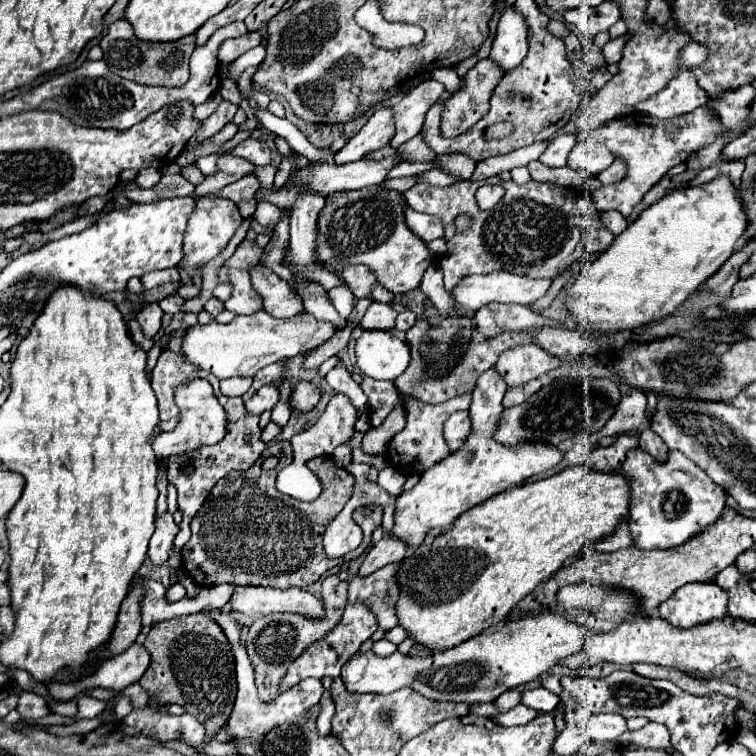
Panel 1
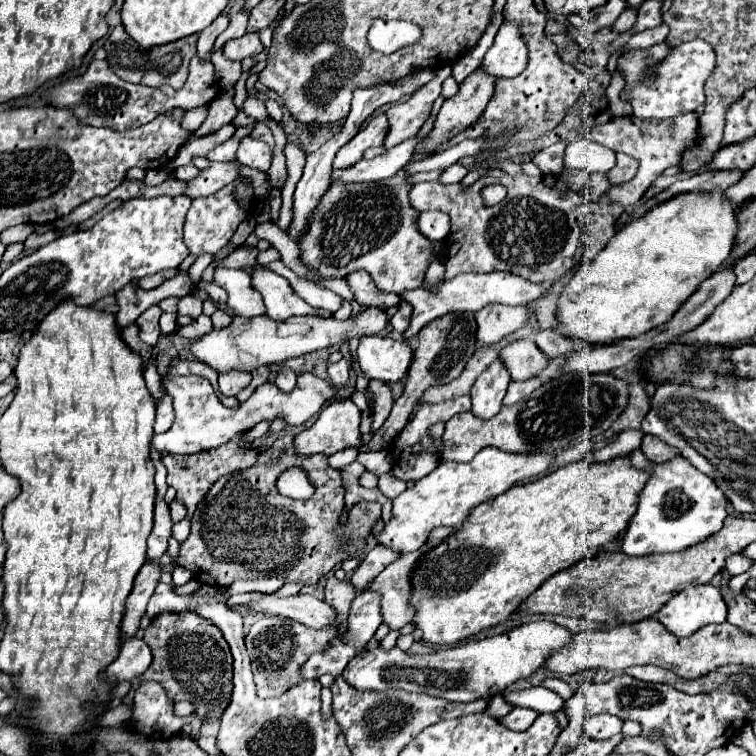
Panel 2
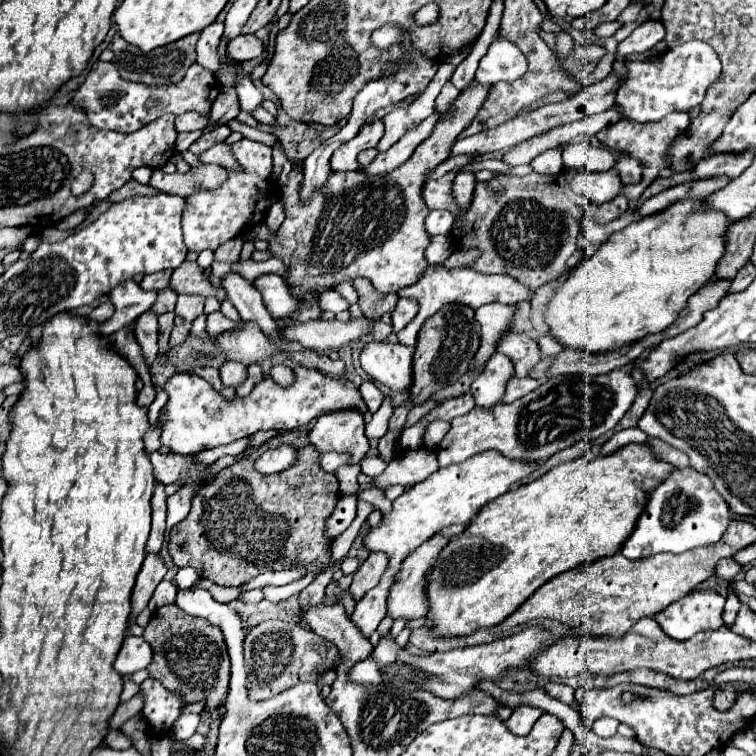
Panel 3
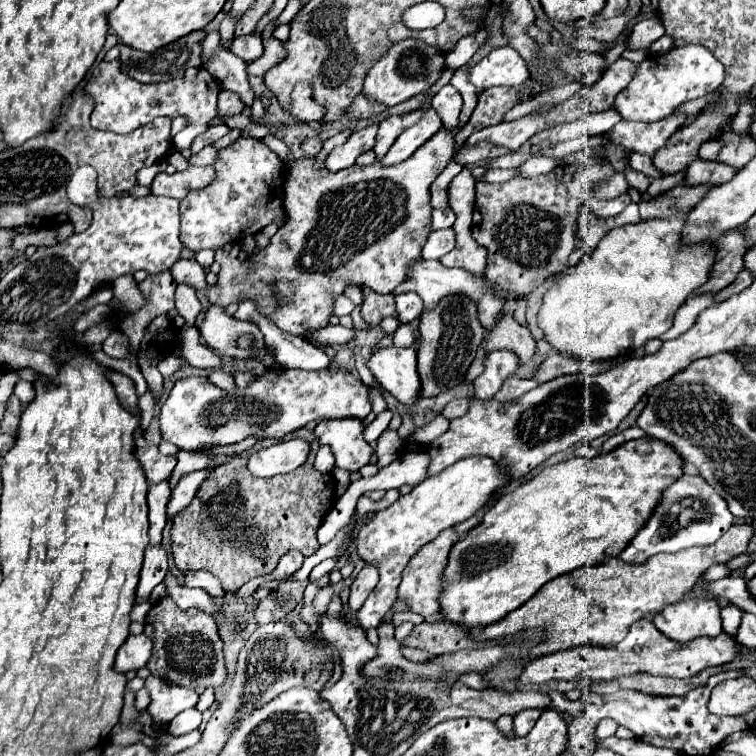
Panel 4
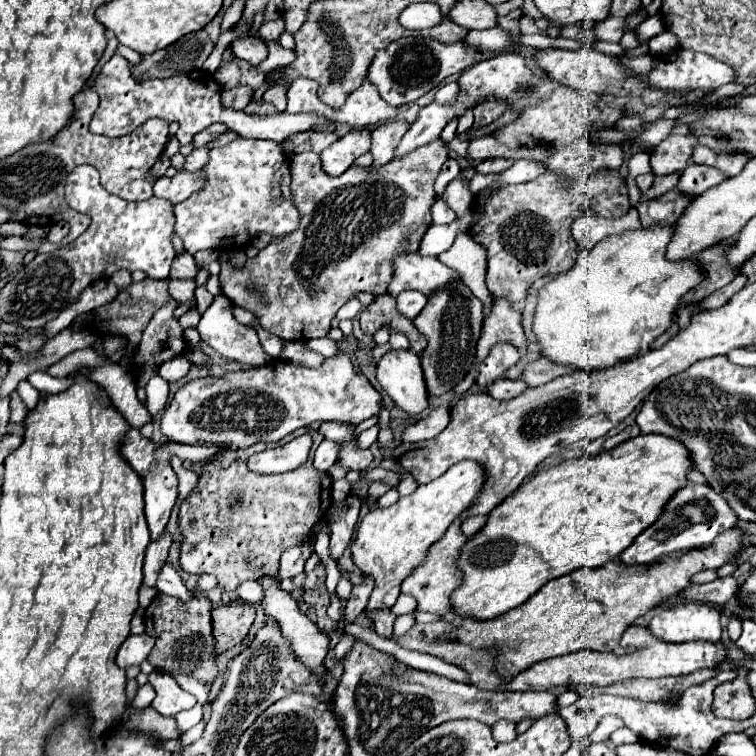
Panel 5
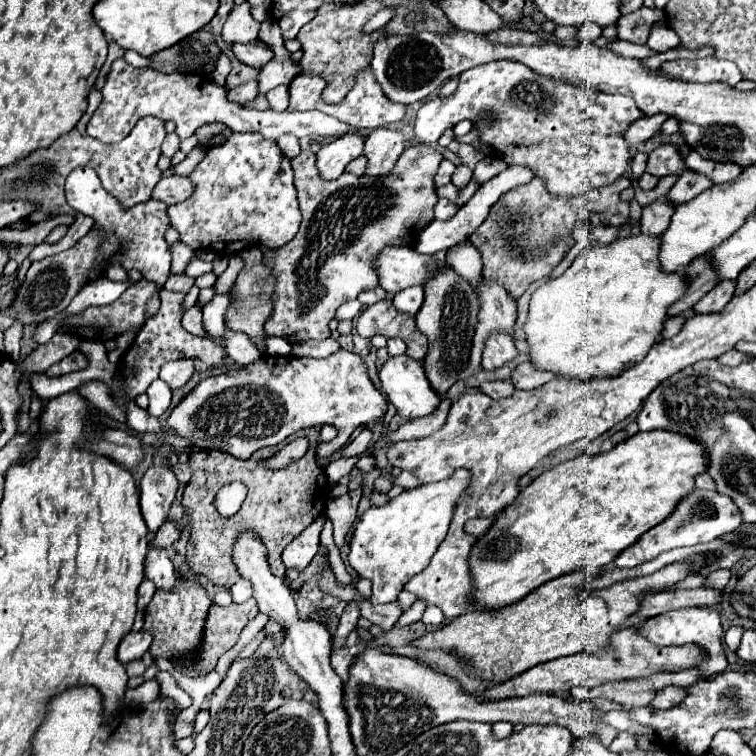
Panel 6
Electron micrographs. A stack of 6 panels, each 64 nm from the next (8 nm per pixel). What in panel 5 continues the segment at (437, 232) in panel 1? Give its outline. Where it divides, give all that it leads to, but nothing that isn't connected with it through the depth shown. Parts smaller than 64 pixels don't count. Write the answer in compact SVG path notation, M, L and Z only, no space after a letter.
M438 198L434 202L434 206L432 206L432 220L434 220L434 224L446 224L446 222L450 222L454 218L456 218L454 210L450 210L450 206L442 198Z

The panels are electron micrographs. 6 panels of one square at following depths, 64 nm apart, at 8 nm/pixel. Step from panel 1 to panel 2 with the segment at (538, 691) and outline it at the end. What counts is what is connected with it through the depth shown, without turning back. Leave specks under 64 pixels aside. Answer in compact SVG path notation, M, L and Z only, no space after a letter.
M544 686L538 688L528 688L528 690L502 690L500 696L510 704L510 706L524 706L532 708L536 712L564 712L564 700L554 694L552 690L546 690Z

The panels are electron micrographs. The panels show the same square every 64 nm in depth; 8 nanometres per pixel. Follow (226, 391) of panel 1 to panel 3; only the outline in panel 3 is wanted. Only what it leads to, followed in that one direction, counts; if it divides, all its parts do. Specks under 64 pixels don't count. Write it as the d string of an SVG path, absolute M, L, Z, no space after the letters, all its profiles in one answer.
M224 362L220 366L220 374L222 374L222 382L226 386L234 386L236 388L246 376L246 366L240 364L240 362Z

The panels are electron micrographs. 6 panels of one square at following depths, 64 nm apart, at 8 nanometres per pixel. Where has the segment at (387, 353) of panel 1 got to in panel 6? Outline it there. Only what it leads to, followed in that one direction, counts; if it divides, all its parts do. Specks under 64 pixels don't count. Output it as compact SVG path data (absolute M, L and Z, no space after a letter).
M406 354L390 358L382 370L380 370L380 382L382 382L382 392L388 396L388 400L394 404L398 416L412 420L412 418L422 418L432 414L440 406L440 394L430 386L424 368L420 362L408 358Z

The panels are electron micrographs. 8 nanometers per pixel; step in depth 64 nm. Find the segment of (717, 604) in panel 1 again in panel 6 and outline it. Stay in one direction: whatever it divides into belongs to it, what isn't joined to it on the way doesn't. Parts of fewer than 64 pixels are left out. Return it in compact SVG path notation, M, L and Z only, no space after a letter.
M686 608L686 610L674 610L674 612L658 614L654 618L648 618L638 628L638 634L642 634L646 640L654 642L656 646L684 646L684 644L700 646L708 654L708 658L698 664L700 680L708 680L708 678L724 672L728 666L728 660L726 660L724 648L722 648L720 612L714 608Z

